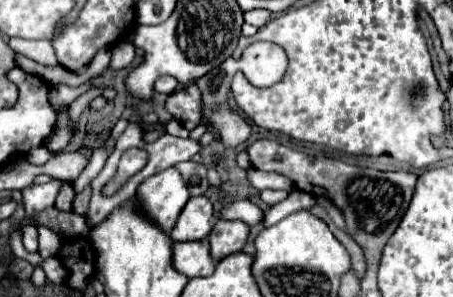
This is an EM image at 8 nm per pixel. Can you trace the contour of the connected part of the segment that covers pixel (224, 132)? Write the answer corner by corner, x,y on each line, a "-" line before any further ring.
229,57
227,61
223,61
223,65
219,65
211,73
195,81
203,93
205,119
219,133
219,137
223,139
223,145
229,149
243,145
251,133
251,127
243,121
243,117
239,117
229,109
229,103
225,97
231,89
231,79
237,69
239,69
239,63
233,57

